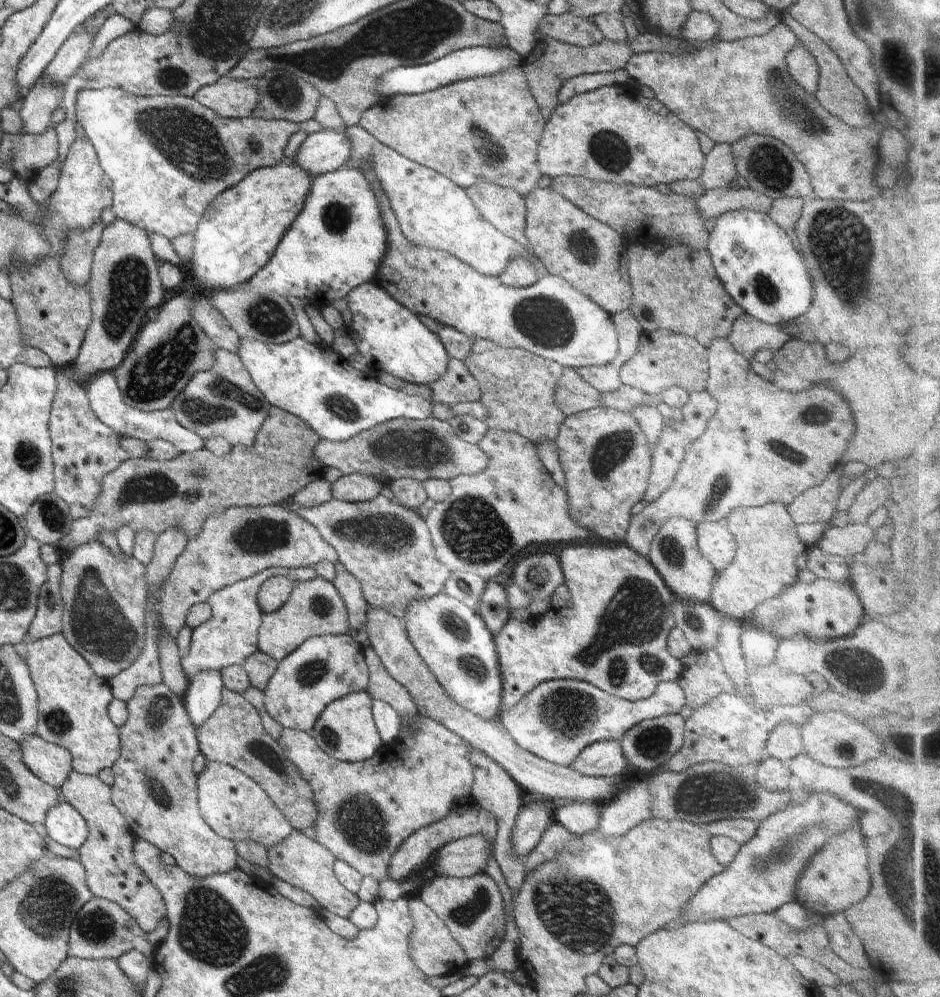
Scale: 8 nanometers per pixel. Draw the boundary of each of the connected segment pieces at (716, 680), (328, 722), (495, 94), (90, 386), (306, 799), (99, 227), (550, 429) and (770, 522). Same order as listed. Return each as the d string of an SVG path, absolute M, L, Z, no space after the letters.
M715 649L696 652L696 662L684 666L676 680L684 691L687 705L696 710L706 703L711 703L719 694L737 695L734 681L724 670Z
M366 692L350 693L332 701L322 711L308 733L328 756L345 763L362 762L380 756L384 742L377 731L373 714L373 698Z
M515 67L487 77L456 81L415 96L382 98L378 104L361 114L358 126L405 159L431 168L465 189L486 181L499 187L508 187L525 197L538 187L538 180L543 175L537 165L537 152L545 123L524 71L521 67Z
M111 371L92 375L86 384L84 384L84 388L87 390L89 405L94 414L118 435L138 439L144 443L162 439L173 444L181 453L194 452L205 446L203 438L198 433L184 428L176 420L174 411L171 408L144 412L126 404Z
M226 687L222 689L220 706L197 728L197 741L199 752L208 761L226 763L240 769L264 789L291 822L293 829L311 834L320 808L310 785L298 767L283 753L280 743L265 732L258 711L240 693Z
M100 218L91 227L67 232L67 239L64 241L65 251L58 259L70 283L86 287L91 275L93 256L100 244L105 226Z
M486 339L473 340L471 353L464 364L479 384L481 390L480 402L488 409L488 418L485 422L490 429L520 432L522 436L526 436L534 444L542 439L556 440L559 426L566 418L555 401L555 392L558 390L558 384L560 384L564 370L561 364L524 349L507 349Z
M782 504L734 510L726 528L736 538L736 556L724 571L715 571L709 604L720 615L744 622L756 605L775 597L784 587L798 581L796 558L808 547L796 536L794 519Z

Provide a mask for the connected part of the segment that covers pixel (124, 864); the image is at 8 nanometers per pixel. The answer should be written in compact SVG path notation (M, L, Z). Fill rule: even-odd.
M72 771L59 788L62 800L71 804L87 822L88 838L77 849L80 862L86 871L86 884L95 897L111 900L122 907L145 932L158 928L167 916L165 900L158 889L144 876L134 860L133 846L136 840L127 820L112 804L112 787L100 777Z

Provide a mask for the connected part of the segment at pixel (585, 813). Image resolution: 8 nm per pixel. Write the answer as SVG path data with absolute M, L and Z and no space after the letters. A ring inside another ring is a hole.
M574 801L572 804L564 805L555 810L554 820L558 821L572 834L589 836L598 830L600 813L590 806Z

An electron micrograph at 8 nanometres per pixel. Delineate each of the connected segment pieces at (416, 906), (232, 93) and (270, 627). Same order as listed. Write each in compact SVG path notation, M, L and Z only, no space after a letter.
M415 894L410 895L409 913L414 923L410 942L411 957L414 964L427 977L452 974L466 967L469 960L461 944L451 935L448 927L437 917L437 914Z
M226 75L220 77L216 84L197 90L193 98L218 116L243 119L252 116L259 92L253 80L233 79Z
M325 578L300 581L295 584L292 594L282 608L263 613L262 624L258 629L258 650L265 652L277 661L294 652L305 640L318 635L348 635L348 609L336 590Z

